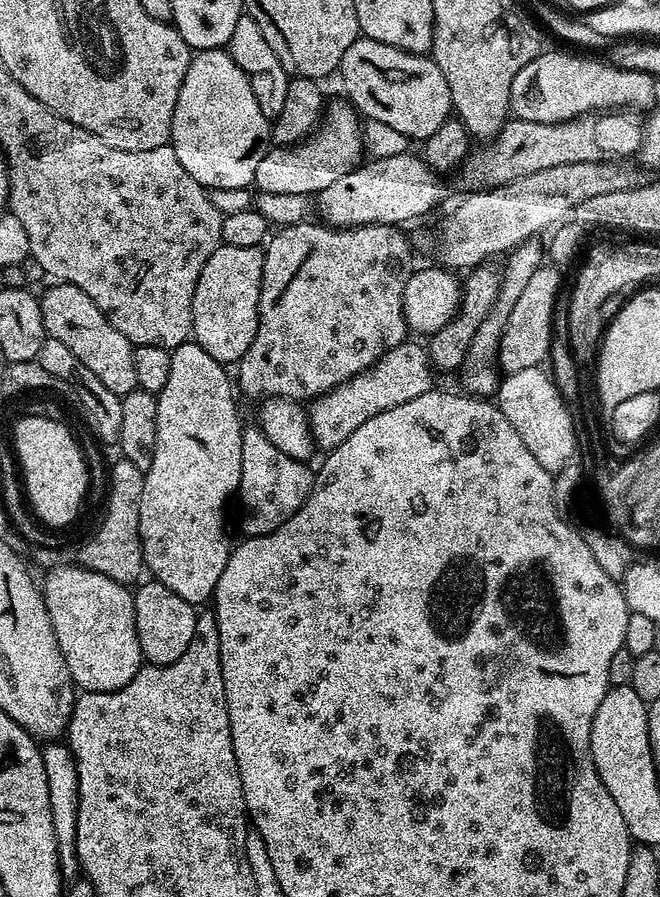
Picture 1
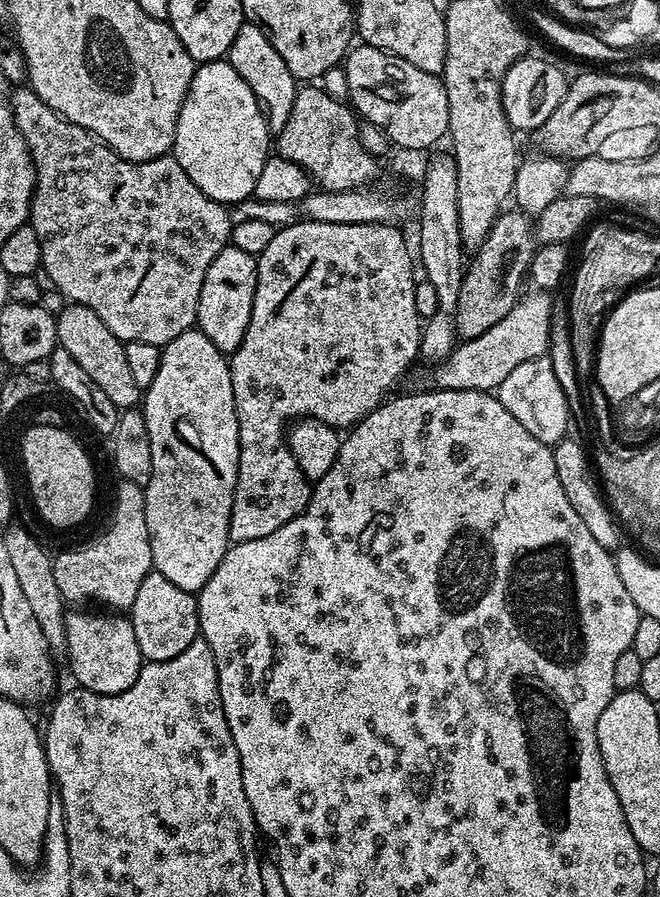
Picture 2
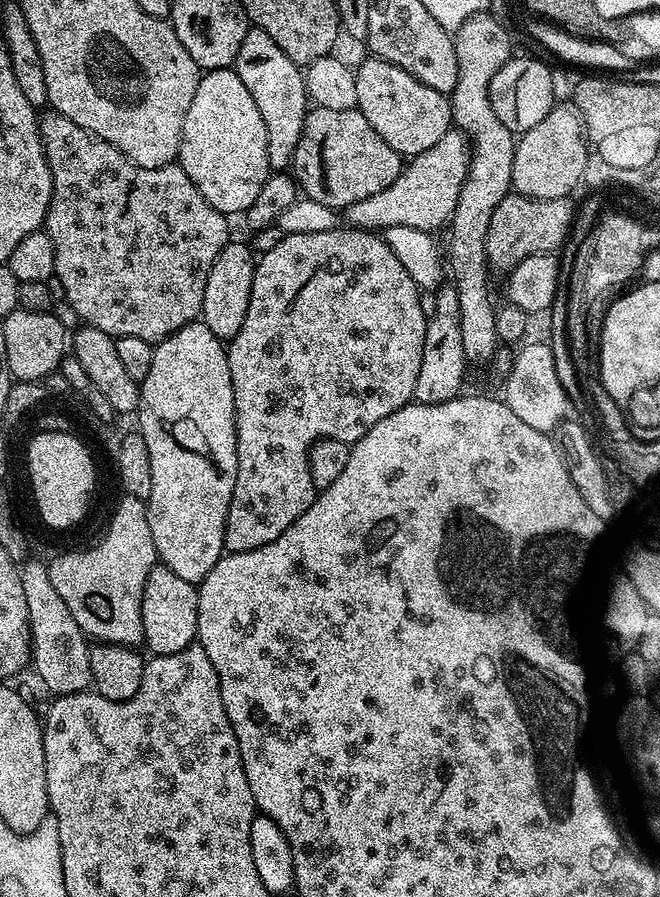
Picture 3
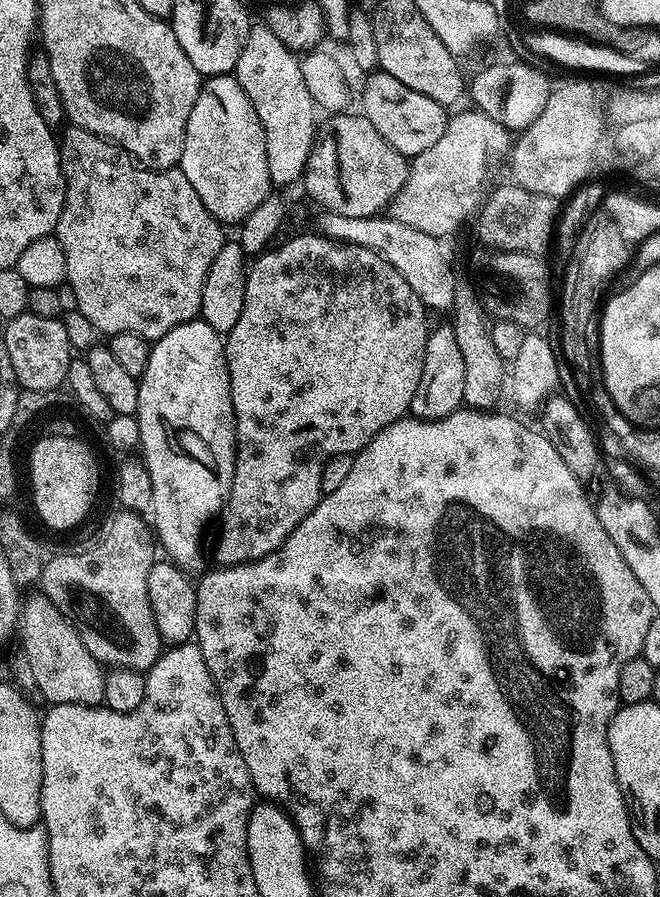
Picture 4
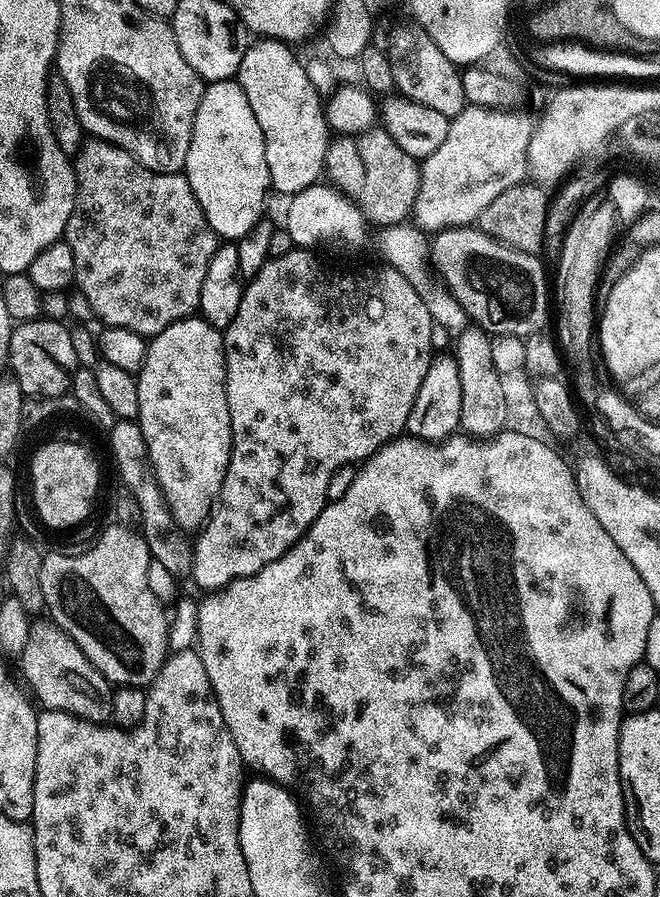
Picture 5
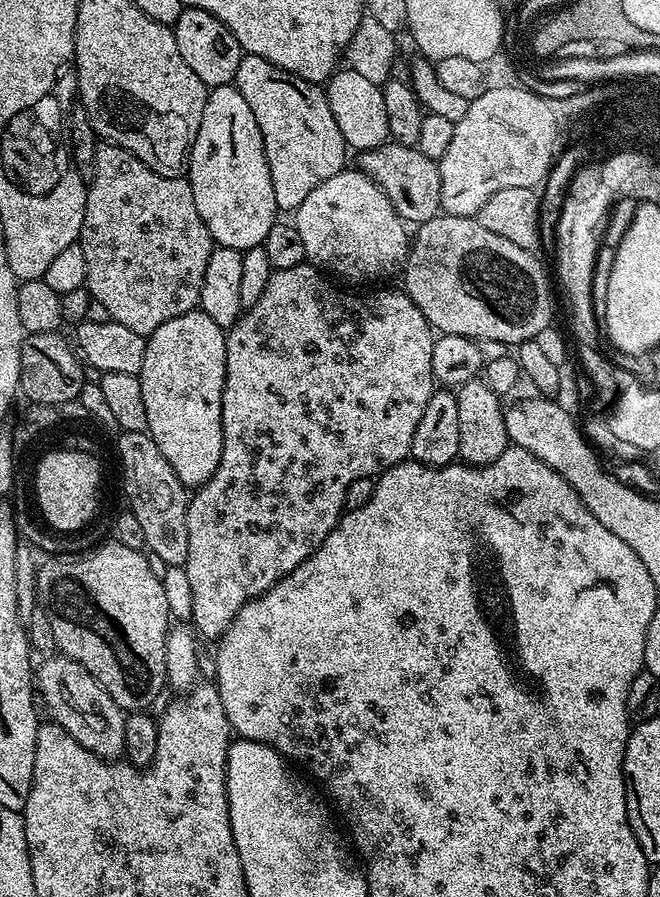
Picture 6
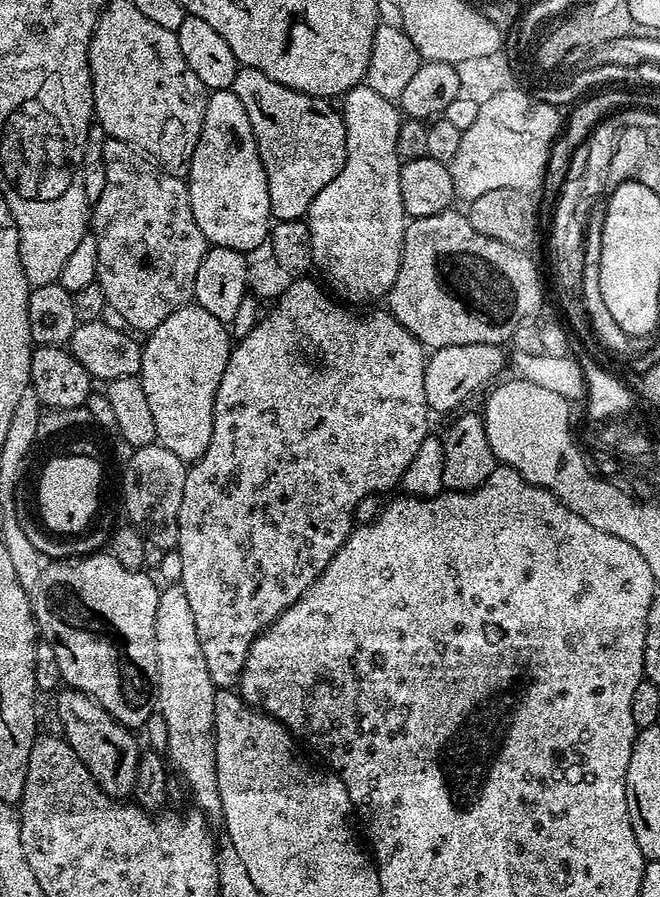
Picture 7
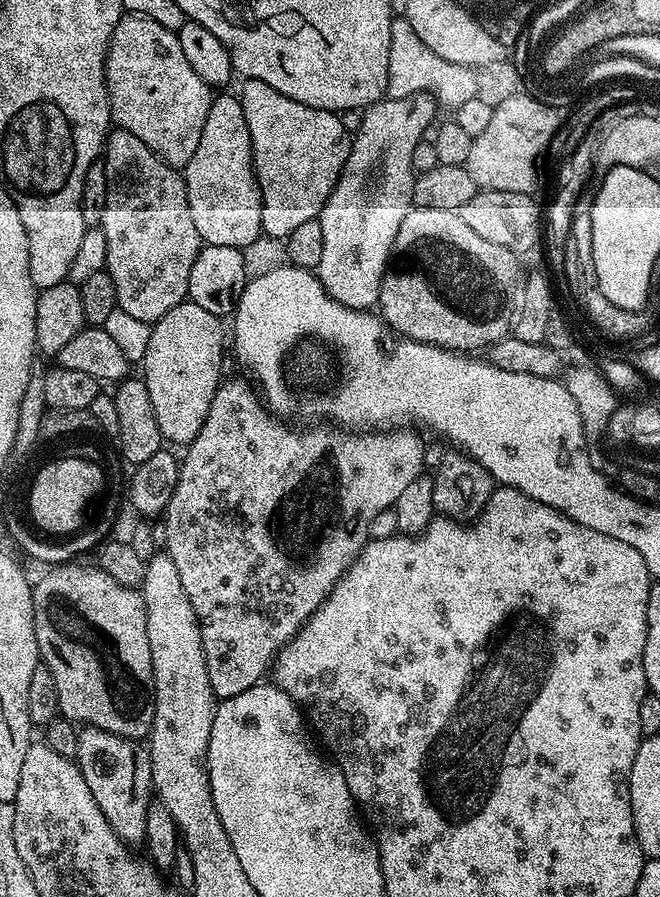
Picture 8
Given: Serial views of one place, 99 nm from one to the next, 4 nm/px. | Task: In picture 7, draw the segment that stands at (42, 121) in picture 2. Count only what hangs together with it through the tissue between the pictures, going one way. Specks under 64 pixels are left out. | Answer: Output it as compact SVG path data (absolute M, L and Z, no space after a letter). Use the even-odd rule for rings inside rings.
M105 139L104 142L104 165L106 166L106 186L102 189L102 198L98 198L90 208L90 233L97 240L97 272L95 283L102 286L104 303L114 306L122 314L128 323L128 328L140 334L147 334L156 329L174 310L184 308L194 300L194 278L198 278L198 266L202 266L202 258L210 247L207 238L198 230L198 222L194 222L194 210L190 210L190 194L188 193L187 183L180 180L179 175L165 170L159 164L153 162L143 152L132 147L131 144L114 140Z

